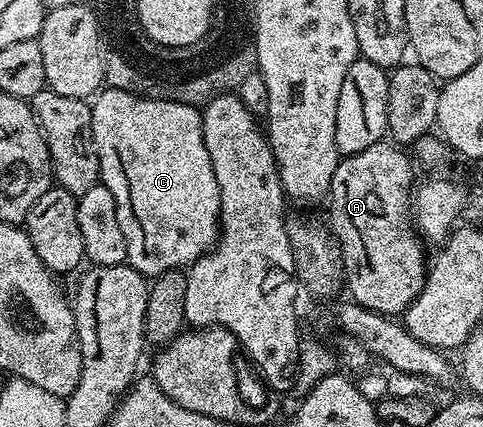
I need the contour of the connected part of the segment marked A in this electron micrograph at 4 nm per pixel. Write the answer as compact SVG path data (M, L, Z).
M381 141L370 145L370 149L362 149L353 155L343 156L337 162L334 169L334 177L332 178L332 189L327 196L328 211L332 214L332 223L330 219L330 227L337 239L340 240L340 252L344 258L344 274L346 276L346 291L349 291L351 302L358 303L368 310L375 311L377 314L387 317L400 317L407 311L409 305L418 297L420 290L424 288L424 276L426 274L426 259L424 263L424 247L421 236L418 234L414 226L414 182L412 183L412 167L413 160L410 158L409 152L401 149L395 142Z

